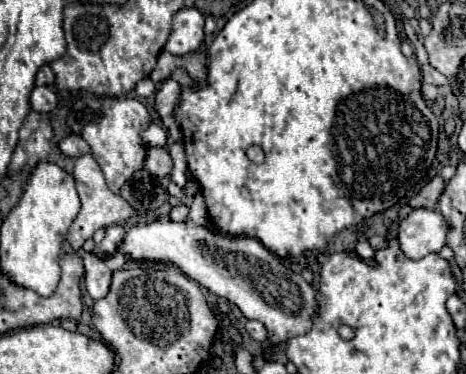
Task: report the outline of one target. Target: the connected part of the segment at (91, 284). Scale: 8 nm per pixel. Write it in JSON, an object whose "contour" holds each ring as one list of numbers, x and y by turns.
{"contour":[[84,253,84,267,86,267,86,291,90,293,90,297,102,299,106,297,106,293,110,291,110,281,112,281,112,271,106,267,106,263,98,257,94,257,92,253]]}

